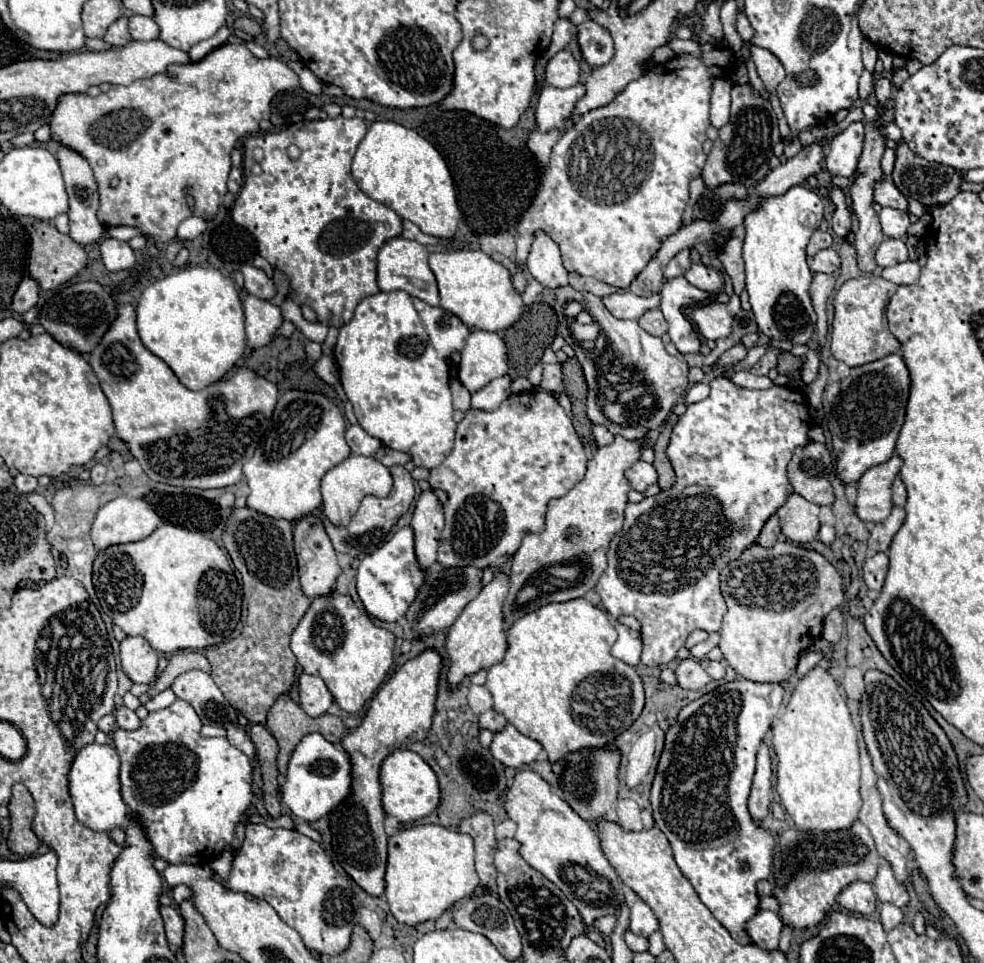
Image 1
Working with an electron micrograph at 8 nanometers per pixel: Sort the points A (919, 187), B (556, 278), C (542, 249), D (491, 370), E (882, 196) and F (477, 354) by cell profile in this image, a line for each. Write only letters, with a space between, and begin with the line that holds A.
A
B C
D F
E

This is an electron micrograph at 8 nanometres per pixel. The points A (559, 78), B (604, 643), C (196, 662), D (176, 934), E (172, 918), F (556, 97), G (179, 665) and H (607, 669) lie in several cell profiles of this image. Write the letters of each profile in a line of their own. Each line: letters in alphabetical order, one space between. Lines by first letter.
A
B H
C G
D E
F

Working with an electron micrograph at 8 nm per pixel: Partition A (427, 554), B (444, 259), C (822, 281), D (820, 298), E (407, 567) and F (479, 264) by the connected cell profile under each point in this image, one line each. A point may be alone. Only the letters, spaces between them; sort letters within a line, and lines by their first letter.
A
B F
C D
E

